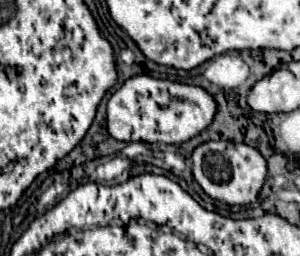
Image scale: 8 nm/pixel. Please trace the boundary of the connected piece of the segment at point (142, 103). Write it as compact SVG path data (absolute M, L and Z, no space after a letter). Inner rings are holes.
M134 76L118 88L108 100L108 132L124 142L164 142L182 144L208 128L216 114L214 96L194 84L158 80L152 76Z

